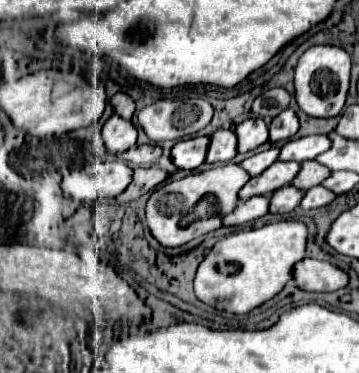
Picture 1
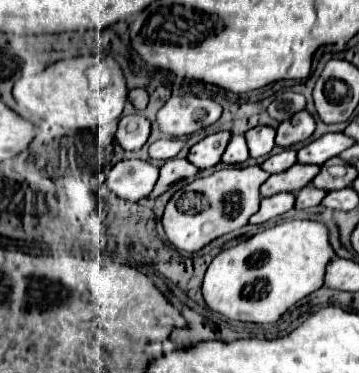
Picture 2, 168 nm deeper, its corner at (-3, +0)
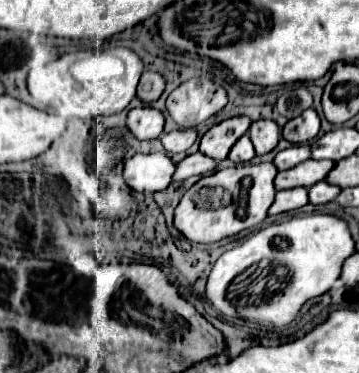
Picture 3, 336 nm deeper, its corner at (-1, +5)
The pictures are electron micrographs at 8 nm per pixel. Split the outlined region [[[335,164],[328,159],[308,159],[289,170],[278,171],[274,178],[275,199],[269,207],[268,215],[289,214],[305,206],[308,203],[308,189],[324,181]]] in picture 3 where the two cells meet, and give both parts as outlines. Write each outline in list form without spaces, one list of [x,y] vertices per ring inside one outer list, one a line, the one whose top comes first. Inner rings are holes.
[[[328,159],[322,161],[305,160],[294,168],[278,171],[274,178],[274,187],[276,191],[298,187],[309,189],[315,183],[324,181],[324,178],[335,164],[335,162],[328,161]]]
[[[298,187],[276,191],[275,199],[269,207],[268,215],[280,215],[290,213],[295,209],[301,209],[308,203],[308,188]]]

